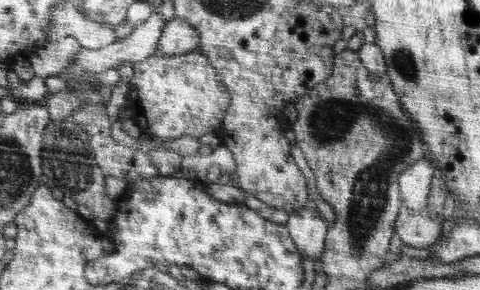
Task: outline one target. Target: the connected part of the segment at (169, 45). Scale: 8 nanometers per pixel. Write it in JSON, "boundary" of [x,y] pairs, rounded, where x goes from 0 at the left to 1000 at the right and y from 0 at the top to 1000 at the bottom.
{"boundary":[[[369,62],[348,72],[327,183],[377,190],[408,176],[419,155],[415,103],[392,72]]]}

